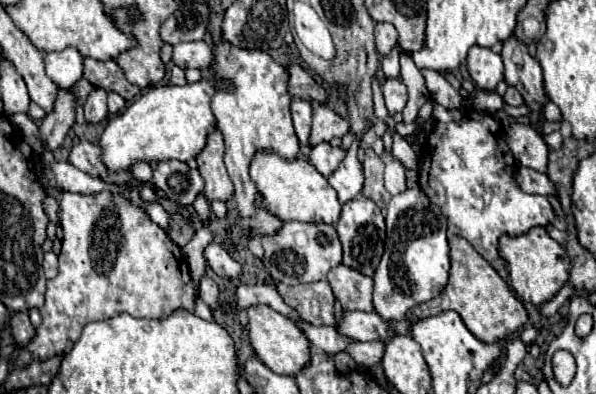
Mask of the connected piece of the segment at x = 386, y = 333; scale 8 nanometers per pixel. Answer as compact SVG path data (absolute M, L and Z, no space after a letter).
M343 310L341 318L337 320L337 332L355 342L367 342L377 338L383 338L387 342L389 338L393 338L391 326L385 326L377 312L359 310Z

